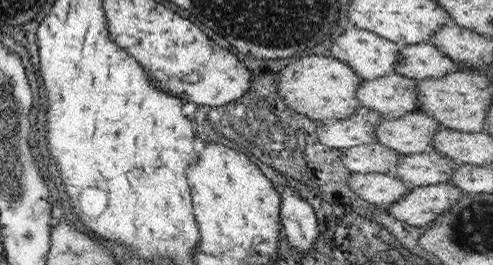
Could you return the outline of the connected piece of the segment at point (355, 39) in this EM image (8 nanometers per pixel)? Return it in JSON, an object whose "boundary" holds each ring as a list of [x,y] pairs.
{"boundary":[[[359,27],[344,30],[331,45],[331,55],[351,68],[361,80],[392,73],[399,52],[400,44]]]}

